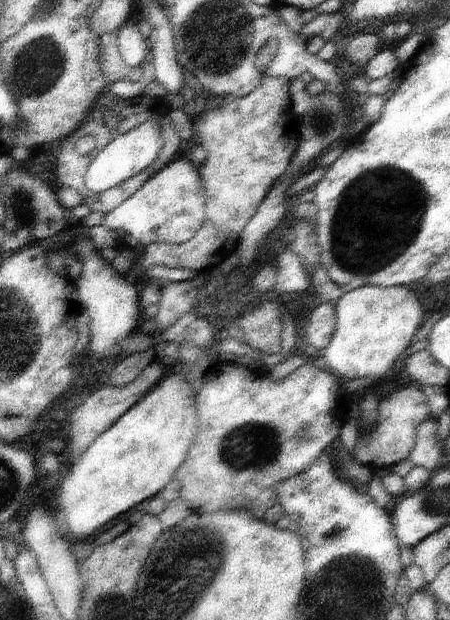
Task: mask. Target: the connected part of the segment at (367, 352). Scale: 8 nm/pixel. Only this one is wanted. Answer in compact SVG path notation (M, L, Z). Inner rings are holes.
M359 287L341 295L335 301L335 311L337 329L327 349L321 351L319 363L341 381L371 377L375 385L425 331L421 305L409 287Z

